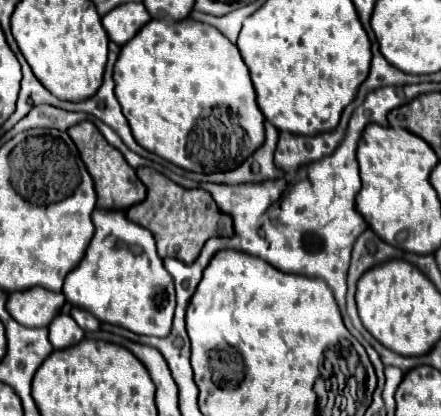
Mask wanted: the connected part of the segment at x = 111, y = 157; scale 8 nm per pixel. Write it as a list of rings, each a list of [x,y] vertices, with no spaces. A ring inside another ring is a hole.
[[[86,120],[86,122],[76,124],[68,130],[68,134],[76,142],[76,146],[80,148],[80,156],[82,156],[90,176],[94,178],[94,188],[96,188],[96,194],[98,194],[98,204],[96,204],[98,208],[128,210],[132,204],[138,204],[146,198],[146,188],[138,180],[136,170],[132,166],[128,166],[128,162],[124,160],[120,150],[116,150],[114,146],[110,146],[106,142],[106,138],[98,132],[98,128],[92,122]]]

